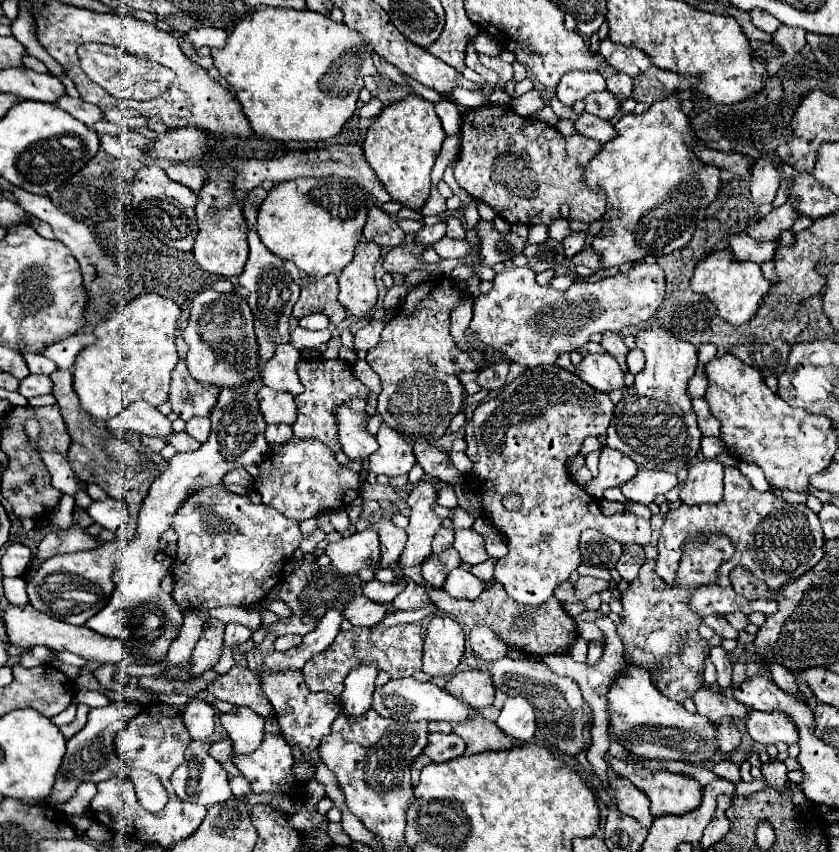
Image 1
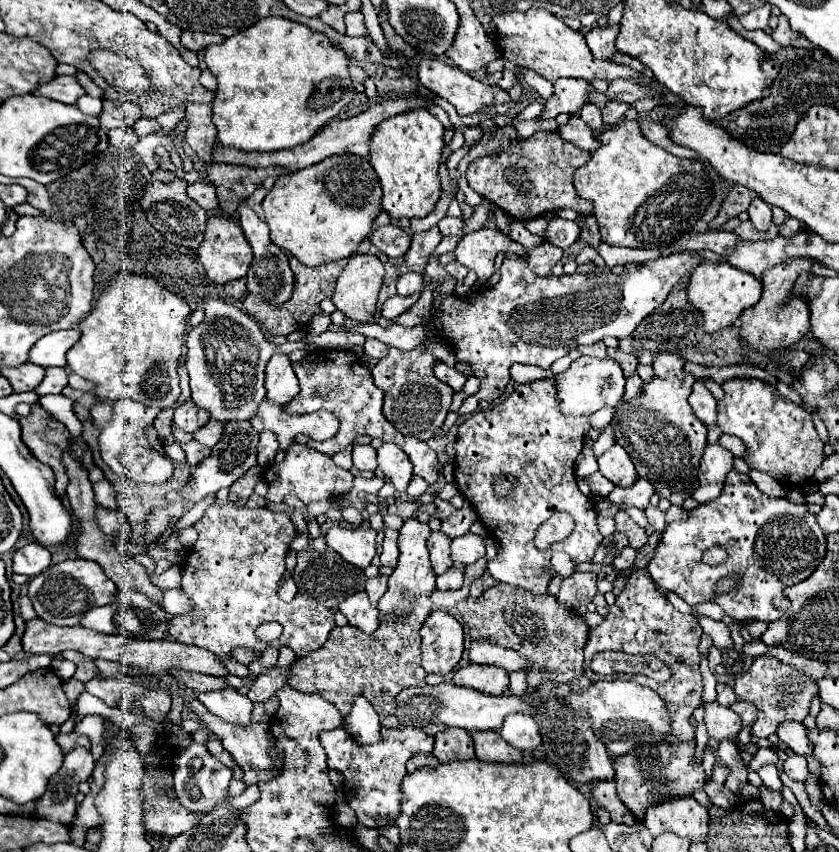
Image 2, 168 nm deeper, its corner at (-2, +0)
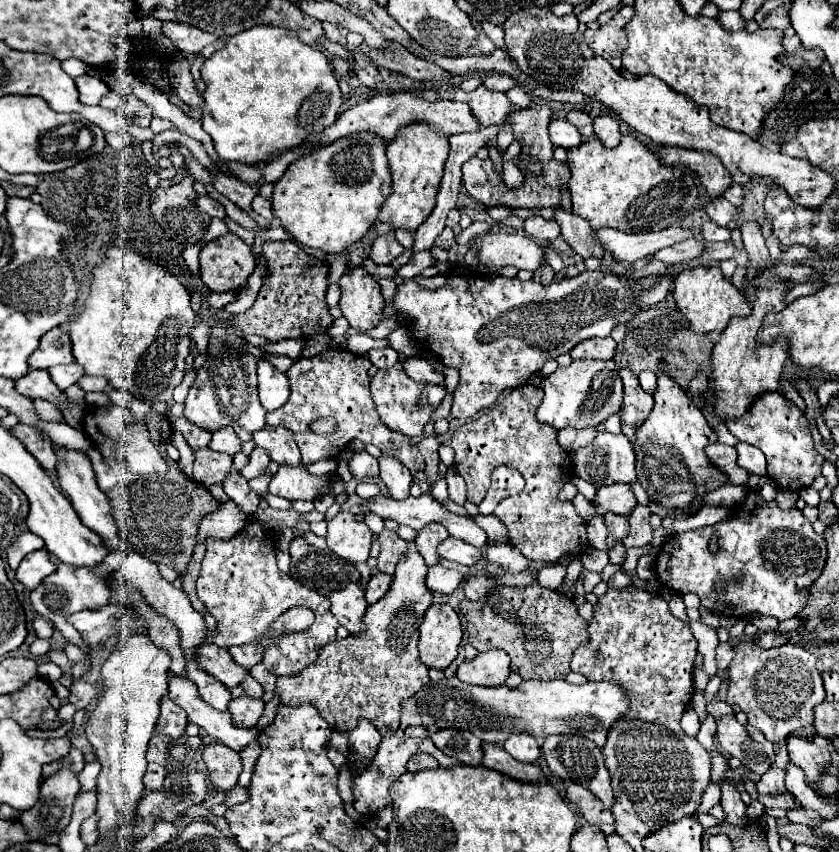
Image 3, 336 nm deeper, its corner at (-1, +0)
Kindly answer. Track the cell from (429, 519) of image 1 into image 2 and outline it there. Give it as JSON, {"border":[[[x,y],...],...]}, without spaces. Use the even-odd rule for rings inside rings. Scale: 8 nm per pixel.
{"border":[[[409,519],[409,521],[403,523],[403,527],[399,529],[399,551],[401,551],[401,557],[399,557],[399,563],[397,563],[397,567],[393,569],[393,573],[391,573],[391,577],[389,577],[389,589],[387,589],[385,597],[381,597],[381,601],[379,601],[379,605],[377,605],[377,609],[379,609],[379,629],[377,629],[375,633],[367,635],[367,633],[363,633],[363,631],[351,625],[347,625],[347,627],[337,627],[337,631],[339,631],[339,643],[337,643],[337,631],[333,631],[333,633],[329,635],[329,641],[327,641],[321,649],[317,649],[317,651],[313,651],[313,653],[309,653],[309,655],[305,655],[305,657],[293,661],[291,673],[289,673],[289,681],[287,681],[293,689],[297,689],[297,691],[301,691],[301,693],[319,693],[319,695],[325,697],[329,703],[333,703],[333,705],[337,707],[337,711],[339,711],[343,717],[347,717],[347,715],[351,713],[353,699],[355,699],[357,695],[363,695],[367,701],[371,701],[371,705],[375,707],[375,711],[377,711],[381,717],[387,717],[387,715],[395,715],[399,691],[403,691],[405,687],[419,687],[419,685],[425,685],[425,675],[427,675],[427,673],[425,673],[425,669],[421,667],[421,639],[419,639],[419,629],[421,629],[423,621],[427,619],[427,615],[431,613],[429,595],[435,591],[435,573],[433,573],[433,569],[431,569],[429,555],[427,555],[427,545],[425,545],[429,533],[431,533],[429,525],[427,525],[427,523],[421,523],[421,521],[417,521],[417,519]]]}

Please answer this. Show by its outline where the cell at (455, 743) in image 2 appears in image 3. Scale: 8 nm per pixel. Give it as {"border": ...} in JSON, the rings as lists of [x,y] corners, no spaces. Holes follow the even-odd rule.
{"border":[[[451,727],[439,729],[430,735],[430,739],[442,753],[458,759],[464,765],[482,763],[482,741],[478,737],[474,737],[468,729]]]}

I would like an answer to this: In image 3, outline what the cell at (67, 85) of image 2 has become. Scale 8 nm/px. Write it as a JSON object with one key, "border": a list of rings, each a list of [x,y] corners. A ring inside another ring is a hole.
{"border":[[[80,75],[74,81],[76,81],[76,89],[80,93],[80,103],[98,105],[100,99],[108,93],[108,85],[102,79],[98,79],[98,77]]]}

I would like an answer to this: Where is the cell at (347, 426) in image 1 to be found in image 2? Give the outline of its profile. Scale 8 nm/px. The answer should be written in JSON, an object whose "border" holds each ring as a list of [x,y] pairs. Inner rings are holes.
{"border":[[[355,445],[353,447],[353,465],[359,471],[375,471],[377,469],[375,449],[371,445]]]}

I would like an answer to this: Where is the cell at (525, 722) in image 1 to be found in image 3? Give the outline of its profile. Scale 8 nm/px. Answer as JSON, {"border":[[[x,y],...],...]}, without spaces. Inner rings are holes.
{"border":[[[510,733],[508,741],[504,741],[504,749],[522,763],[534,763],[540,757],[540,745],[528,733]]]}

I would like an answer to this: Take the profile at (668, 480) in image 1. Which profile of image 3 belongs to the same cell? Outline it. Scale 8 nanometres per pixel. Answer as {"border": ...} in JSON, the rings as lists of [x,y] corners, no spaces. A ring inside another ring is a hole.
{"border":[[[604,485],[598,489],[594,501],[616,515],[626,515],[632,507],[638,505],[630,485]]]}

